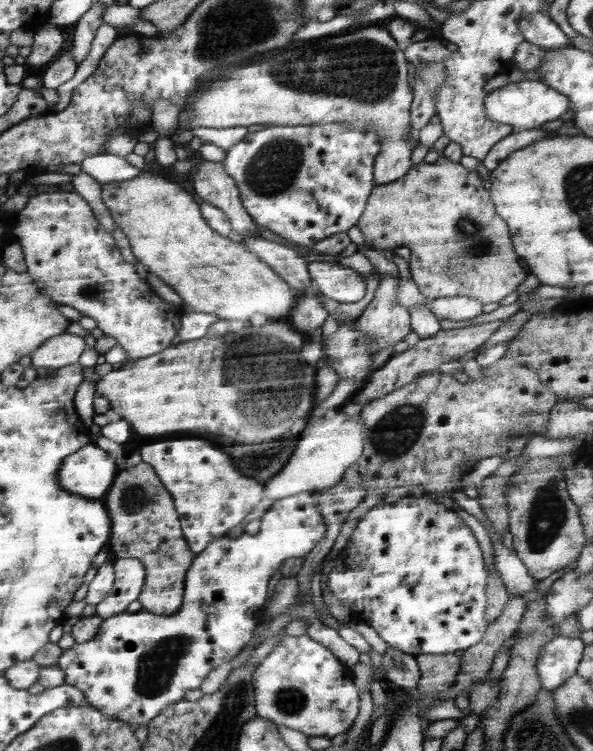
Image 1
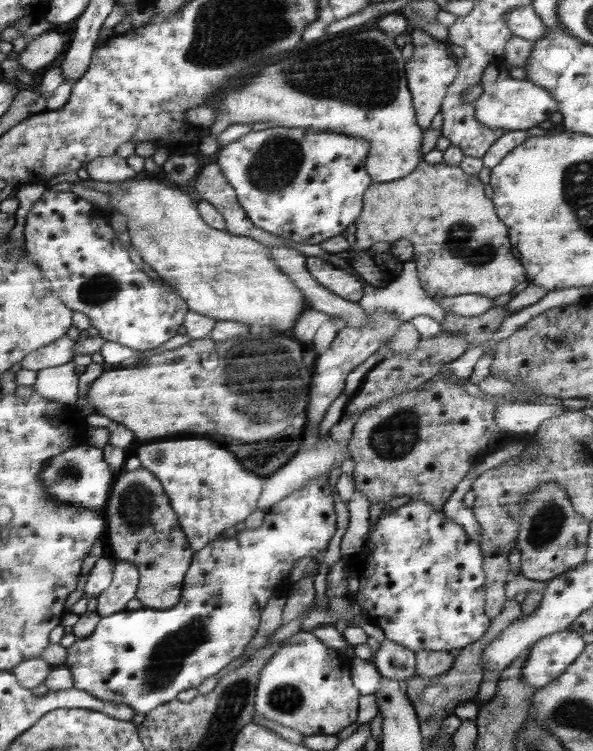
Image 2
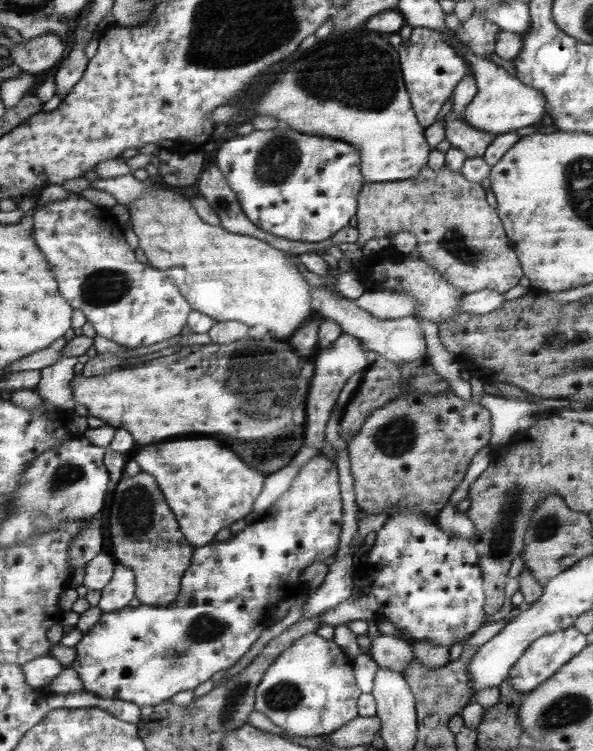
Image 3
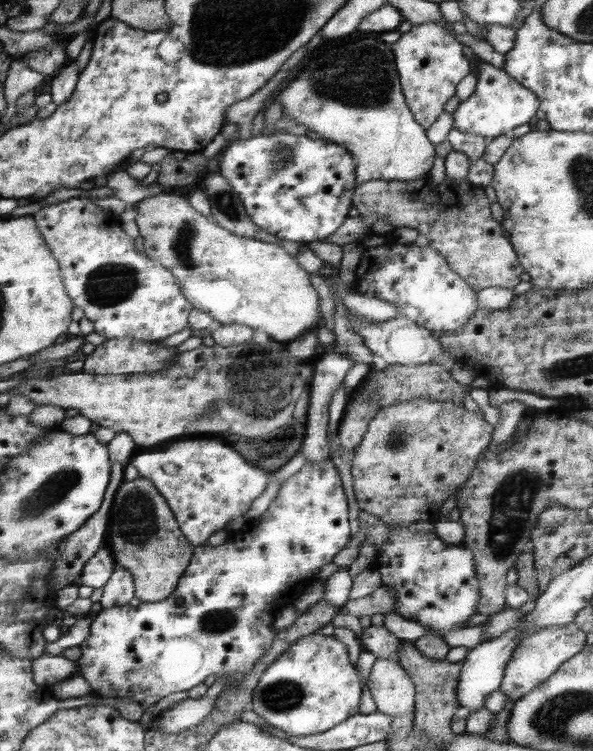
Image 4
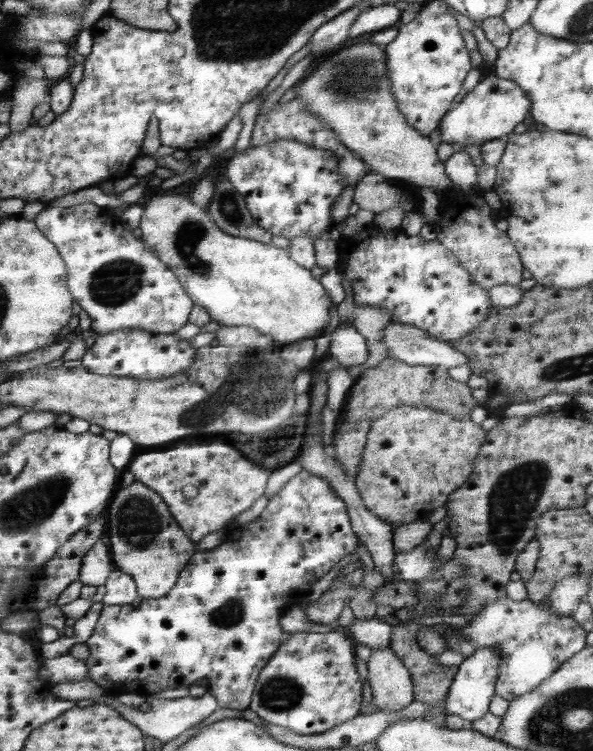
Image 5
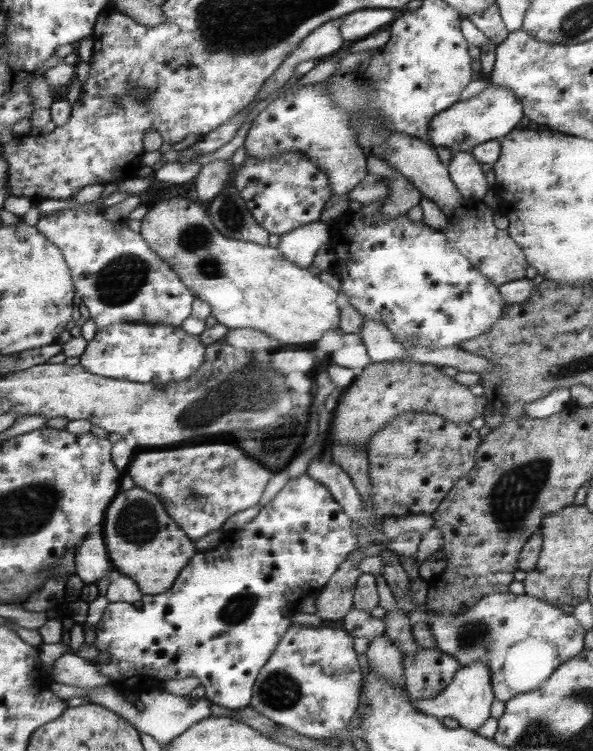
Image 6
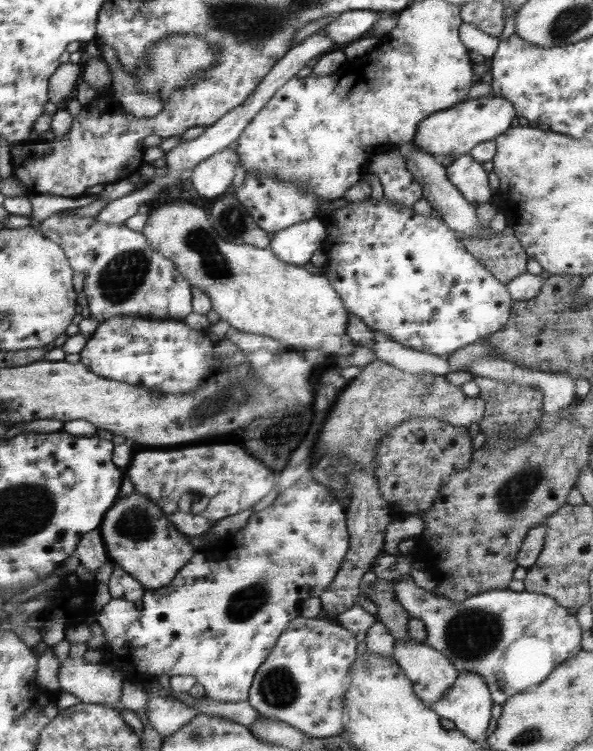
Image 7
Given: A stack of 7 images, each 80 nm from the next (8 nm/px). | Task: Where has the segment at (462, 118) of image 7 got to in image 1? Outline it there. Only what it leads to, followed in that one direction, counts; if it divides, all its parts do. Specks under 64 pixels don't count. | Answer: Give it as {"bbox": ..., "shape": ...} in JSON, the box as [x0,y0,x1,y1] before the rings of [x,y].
{"bbox":[485,80,569,132],"shape":[[[519,80],[517,83],[505,84],[497,90],[488,92],[485,99],[485,114],[489,121],[511,125],[514,132],[532,130],[543,122],[556,120],[569,109],[569,98],[562,96],[561,92],[549,88],[535,80]]]}

